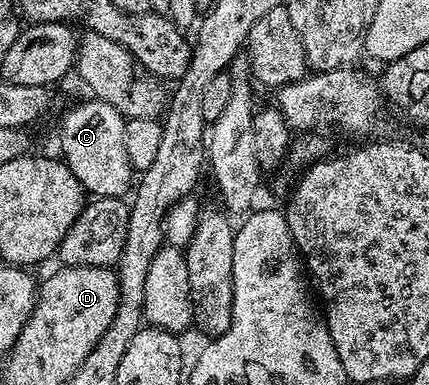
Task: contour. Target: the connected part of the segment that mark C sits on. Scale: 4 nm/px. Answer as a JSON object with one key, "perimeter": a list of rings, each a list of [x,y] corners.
{"perimeter":[[[87,99],[81,105],[76,105],[60,121],[60,149],[64,164],[70,167],[74,179],[83,187],[85,194],[97,197],[123,198],[124,192],[134,185],[134,170],[130,163],[130,155],[126,155],[126,139],[124,138],[124,122],[126,118],[110,103]]]}

